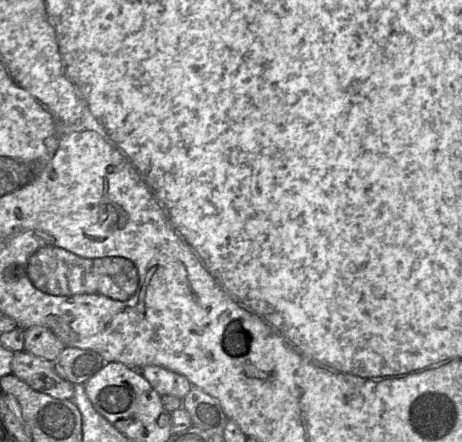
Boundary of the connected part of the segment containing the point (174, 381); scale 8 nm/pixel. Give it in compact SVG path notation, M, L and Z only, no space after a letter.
M150 365L140 371L160 396L171 395L183 399L192 387L186 376L161 366Z

